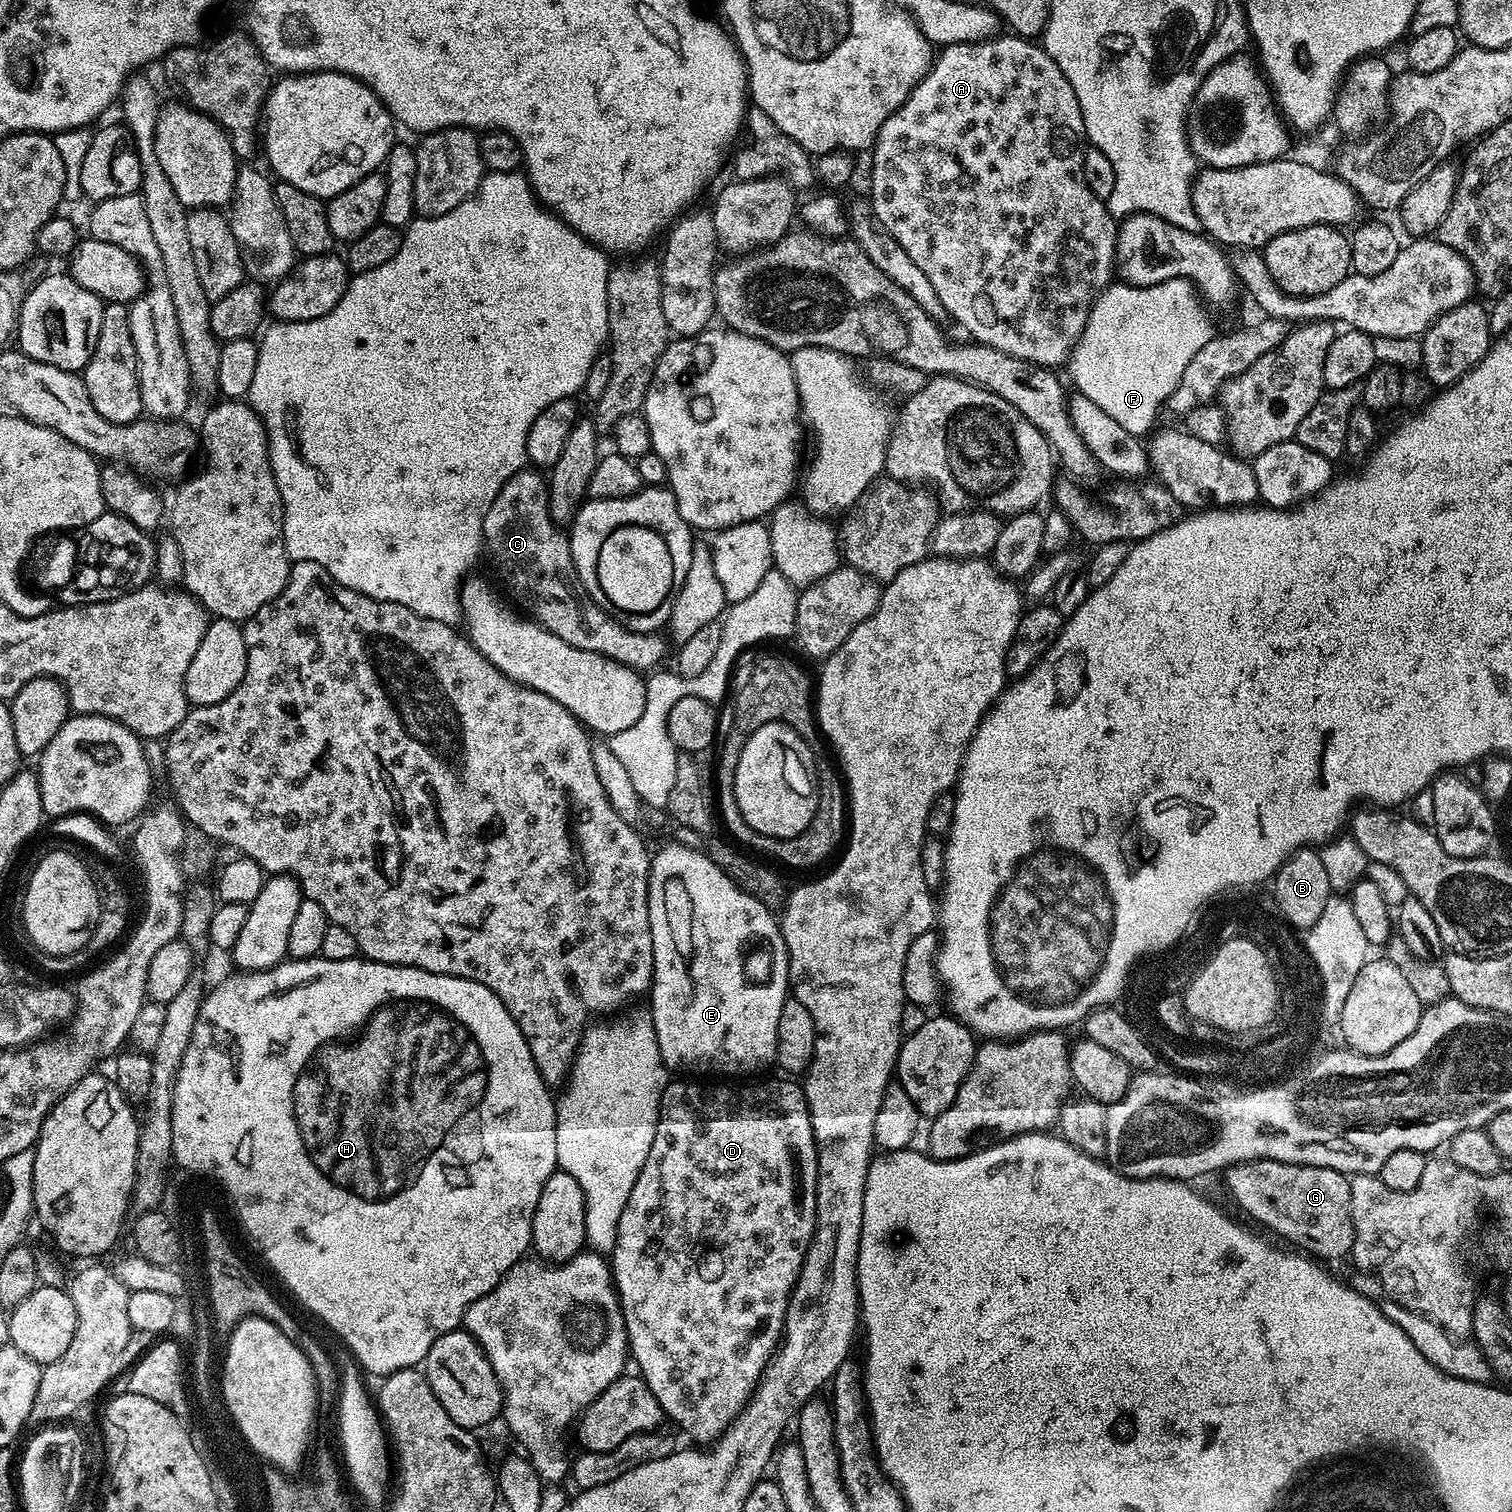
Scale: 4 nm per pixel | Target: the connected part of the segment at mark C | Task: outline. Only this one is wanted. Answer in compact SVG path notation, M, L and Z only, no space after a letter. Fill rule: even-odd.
M521 470L513 474L504 483L502 490L498 490L490 510L486 510L484 515L482 548L486 556L488 552L492 559L493 570L500 575L500 580L508 587L509 594L529 612L525 613L547 632L562 638L562 642L578 650L602 654L614 662L625 664L627 668L635 668L641 674L655 669L659 665L656 663L664 656L664 644L659 640L659 635L651 632L631 632L625 624L619 624L606 610L599 608L594 598L590 598L572 561L569 537L560 533L563 531L553 522L552 515L548 512L547 479L539 471L528 471Z

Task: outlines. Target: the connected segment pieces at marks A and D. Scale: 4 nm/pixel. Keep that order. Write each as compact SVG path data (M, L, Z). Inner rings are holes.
M1000 34L993 39L982 40L979 44L949 44L941 51L944 52L941 56L939 53L935 57L932 67L921 78L919 84L912 89L904 105L894 114L890 114L890 118L886 118L886 122L882 122L880 133L876 135L875 145L870 152L870 155L872 155L872 193L870 193L870 199L876 220L896 239L898 246L902 246L902 250L906 250L906 254L910 254L910 259L917 266L922 266L922 270L926 270L926 278L930 278L930 282L934 282L934 291L938 294L938 299L941 300L942 306L946 306L949 317L953 321L956 319L972 335L969 337L975 343L985 344L987 348L1005 352L1007 356L1029 360L1032 364L1057 366L1056 364L1061 363L1060 365L1063 365L1069 359L1069 353L1076 345L1077 338L1083 331L1088 314L1091 312L1097 296L1113 283L1118 224L1109 214L1105 201L1099 200L1094 194L1090 194L1090 190L1086 186L1086 178L1082 174L1082 158L1086 147L1086 137L1084 135L1084 123L1082 122L1082 110L1078 106L1077 96L1074 95L1074 86L1070 86L1070 82L1066 82L1066 74L1062 74L1062 70L1058 70L1058 62L1054 62L1054 58L1050 58L1050 54L1046 54L1039 43L1015 34L1007 35Z
M680 1078L680 1079L684 1079L684 1080L676 1080L676 1079L673 1079L673 1080L672 1080L672 1081L671 1081L671 1082L669 1082L669 1083L668 1083L668 1085L666 1085L666 1086L665 1086L665 1087L664 1087L664 1093L663 1093L663 1094L662 1094L662 1098L661 1098L661 1099L660 1099L660 1117L659 1117L659 1118L658 1118L658 1126L657 1126L657 1127L656 1127L656 1129L655 1129L655 1130L654 1130L654 1146L650 1146L650 1154L646 1154L646 1162L645 1162L645 1163L644 1163L644 1165L643 1165L643 1166L642 1166L642 1170L641 1170L641 1171L640 1171L640 1173L639 1173L639 1174L638 1174L638 1182L634 1182L634 1190L630 1190L630 1198L626 1198L626 1210L622 1210L622 1218L618 1218L618 1234L617 1234L617 1235L616 1235L616 1245L615 1245L615 1246L614 1246L614 1250L613 1250L613 1251L612 1251L612 1252L611 1252L611 1254L610 1254L610 1267L611 1267L611 1270L612 1270L612 1282L613 1282L613 1285L614 1285L614 1287L615 1287L615 1289L616 1289L616 1295L617 1295L617 1296L619 1296L619 1298L620 1298L620 1309L621 1309L621 1310L622 1310L622 1314L623 1314L623 1315L624 1315L624 1325L625 1325L625 1326L626 1326L626 1330L627 1330L627 1331L628 1331L628 1346L629 1346L629 1349L630 1349L630 1356L631 1356L631 1359L632 1359L632 1360L633 1360L633 1361L634 1361L634 1360L635 1360L635 1359L636 1359L636 1364L637 1364L637 1366L638 1366L638 1367L640 1367L640 1369L638 1369L638 1372L639 1372L639 1375L640 1375L640 1376L642 1376L642 1377L643 1377L643 1379L644 1379L644 1381L645 1381L645 1383L647 1383L647 1384L648 1384L648 1386L649 1386L649 1388L650 1388L650 1390L652 1390L652 1391L653 1391L653 1394L654 1394L654 1397L656 1397L656 1399L657 1399L657 1400L658 1400L658 1402L659 1402L659 1403L660 1403L660 1404L661 1404L661 1406L662 1406L662 1410L663 1410L663 1411L664 1411L664 1415L665 1415L665 1417L667 1417L667 1419L668 1419L668 1420L669 1420L669 1421L671 1421L671 1420L673 1420L673 1422L674 1422L674 1423L676 1423L676 1424L677 1424L677 1426L678 1426L678 1427L680 1427L680 1428L681 1428L681 1430L682 1430L682 1431L684 1431L684 1432L685 1432L685 1434L686 1434L686 1435L688 1435L688 1436L693 1436L693 1438L694 1438L694 1439L696 1439L696 1440L697 1440L697 1441L696 1441L696 1440L693 1440L693 1441L695 1441L695 1443L696 1443L696 1444L697 1444L697 1445L700 1445L700 1446L708 1446L708 1445L711 1445L711 1444L712 1444L712 1443L713 1443L713 1442L715 1442L715 1441L717 1441L717 1440L719 1440L719 1438L720 1438L720 1435L721 1435L721 1434L723 1434L723 1432L725 1432L725 1431L726 1431L726 1429L727 1429L727 1428L729 1428L729 1427L731 1427L731 1425L732 1425L732 1424L733 1424L733 1422L735 1422L735 1421L736 1421L736 1416L737 1416L737 1415L739 1415L739 1413L740 1413L740 1412L742 1412L742 1411L743 1411L743 1410L744 1410L744 1407L745 1407L745 1406L747 1406L747 1405L748 1405L748 1402L749 1402L749 1400L751 1400L751 1399L752 1399L752 1393L753 1393L753 1392L755 1392L755 1391L756 1391L756 1385L757 1385L757 1384L759 1384L759 1382L760 1382L760 1377L761 1377L761 1376L763 1376L763 1374L764 1374L764 1369L765 1369L765 1368L767 1368L767 1367L768 1367L768 1365L769 1365L769 1364L771 1364L771 1362L772 1362L772 1357L773 1357L773 1356L775 1356L775 1355L776 1355L776 1353L777 1353L777 1351L778 1351L778 1345L779 1345L779 1343L780 1343L780 1341L781 1341L781 1339L782 1339L782 1337L783 1337L783 1335L784 1335L784 1319L785 1319L785 1318L786 1318L786 1310L787 1310L787 1309L788 1309L788 1299L790 1299L790 1297L792 1297L792 1287L794 1287L794 1285L796 1285L796 1280L797 1280L797 1278L798 1278L798 1277L799 1277L799 1276L800 1276L800 1267L801 1267L801 1266L802 1266L802 1262L803 1262L803 1261L804 1261L804 1255L805 1255L805 1254L806 1254L806 1250L807 1250L807 1249L808 1249L808 1247L809 1247L809 1246L810 1246L810 1242L811 1242L811 1241L812 1241L812 1235L813 1235L813 1234L814 1234L814 1230L815 1230L815 1229L816 1229L816 1139L815 1139L815 1138L814 1138L814 1134L813 1134L813 1133L812 1133L812 1115L810 1115L810 1114L809 1114L809 1112L808 1112L808 1104L807 1104L807 1103L806 1103L806 1102L805 1102L805 1101L804 1101L804 1090L803 1090L803 1087L801 1087L801 1085L800 1085L800 1084L799 1084L799 1083L797 1083L797 1081L796 1081L796 1084L795 1084L795 1082L794 1082L794 1081L792 1081L792 1080L795 1080L795 1079L792 1079L792 1078L780 1078L780 1079L784 1079L784 1080L764 1080L764 1081L762 1081L762 1082L761 1082L761 1084L748 1084L748 1085L746 1085L746 1086L745 1086L745 1088L744 1088L744 1089L742 1089L742 1090L741 1090L741 1092L736 1092L736 1093L732 1093L732 1092L731 1092L731 1090L730 1090L730 1089L728 1089L728 1088L727 1088L727 1086L726 1086L726 1085L724 1085L724 1084L727 1084L727 1083L724 1083L724 1082L716 1082L716 1083L720 1083L720 1084L695 1084L695 1082L694 1082L694 1081L692 1081L692 1080L695 1080L695 1079L692 1079L692 1078Z

